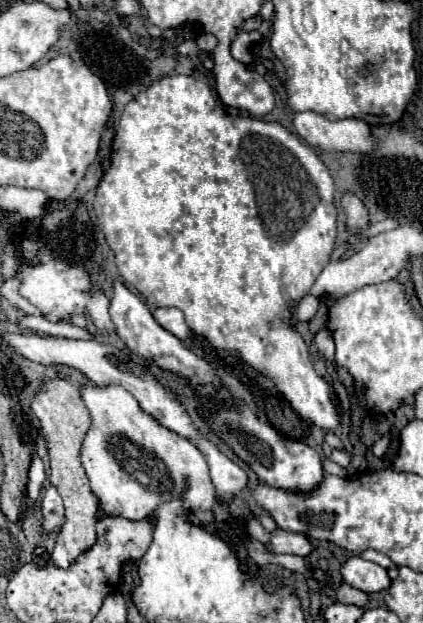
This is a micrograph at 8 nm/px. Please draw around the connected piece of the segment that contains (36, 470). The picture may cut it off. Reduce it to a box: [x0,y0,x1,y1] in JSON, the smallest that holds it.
[27,455,45,511]

